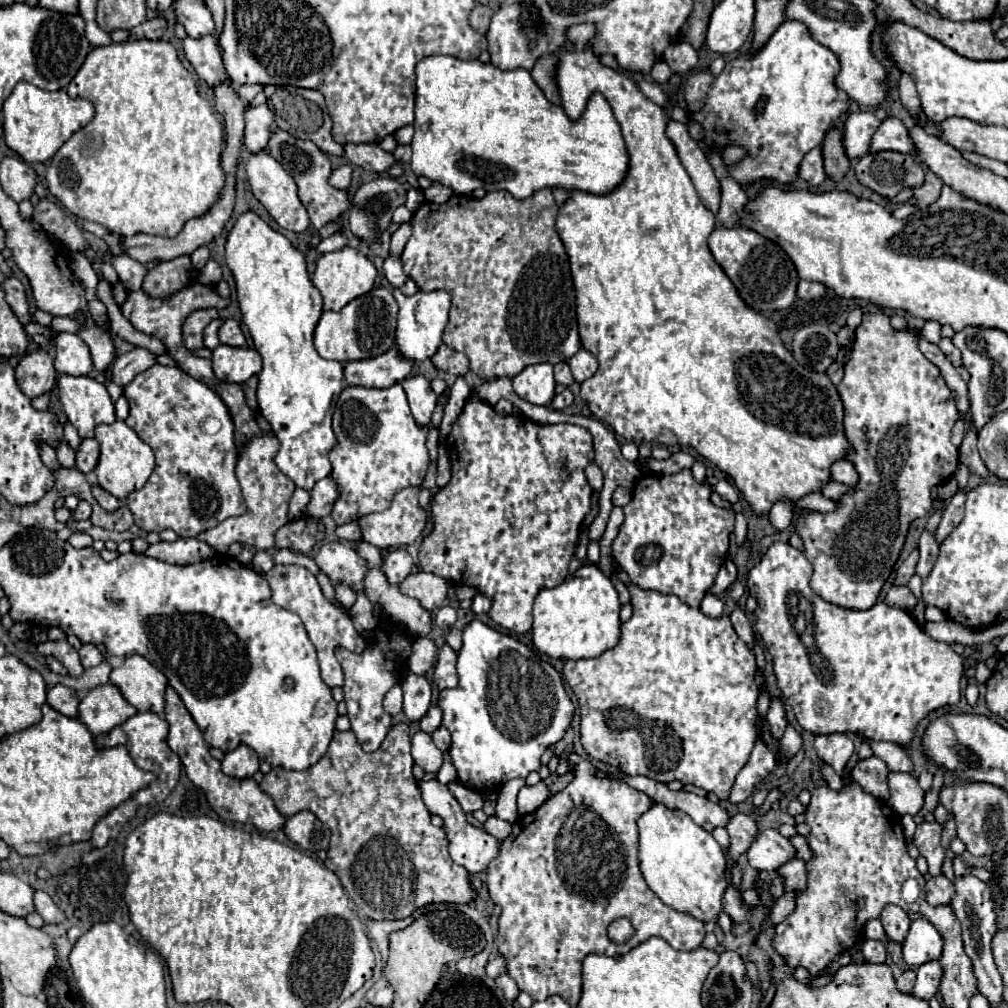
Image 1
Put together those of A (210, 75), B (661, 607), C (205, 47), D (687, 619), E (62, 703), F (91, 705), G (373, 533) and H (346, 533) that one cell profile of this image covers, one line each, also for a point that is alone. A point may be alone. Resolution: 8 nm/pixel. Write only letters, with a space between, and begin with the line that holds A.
A C
B D
E
F
G
H

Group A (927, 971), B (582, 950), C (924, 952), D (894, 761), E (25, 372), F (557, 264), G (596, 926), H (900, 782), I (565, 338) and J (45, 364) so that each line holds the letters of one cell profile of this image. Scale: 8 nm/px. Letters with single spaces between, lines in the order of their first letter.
A
B G
C
D
E J
F I
H

